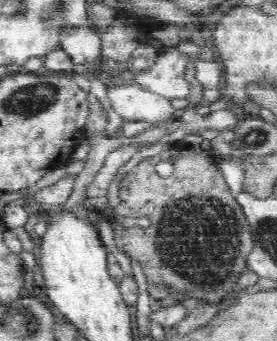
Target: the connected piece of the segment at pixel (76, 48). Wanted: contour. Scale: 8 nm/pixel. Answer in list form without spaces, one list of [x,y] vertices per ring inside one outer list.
[[[87,25],[63,27],[60,40],[60,47],[72,58],[76,70],[92,69],[93,62],[101,54],[102,37]]]

